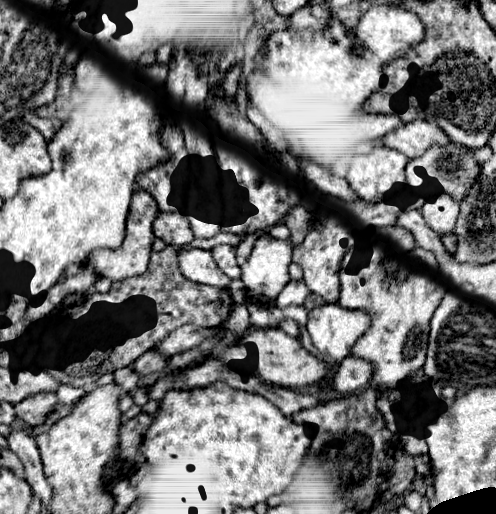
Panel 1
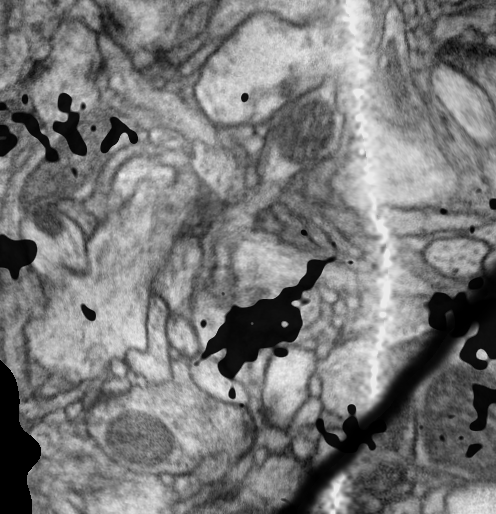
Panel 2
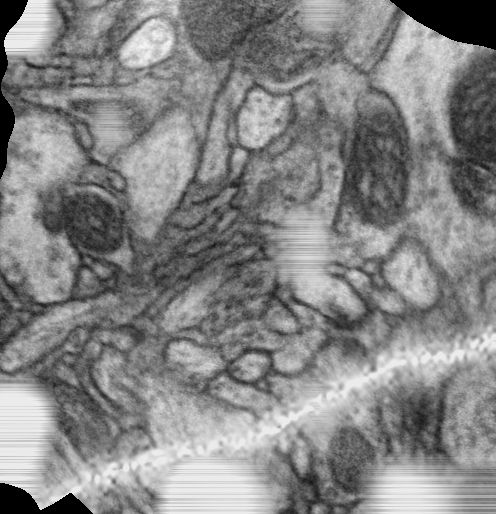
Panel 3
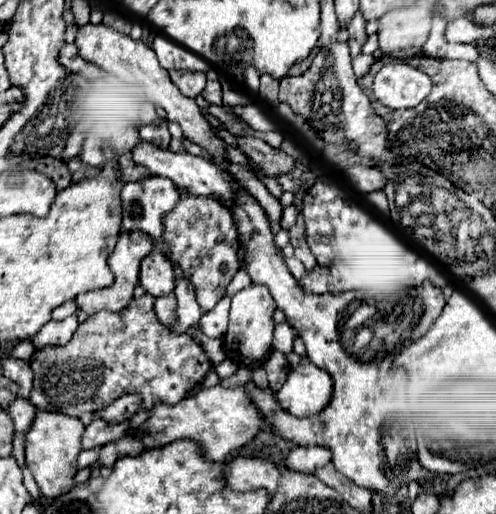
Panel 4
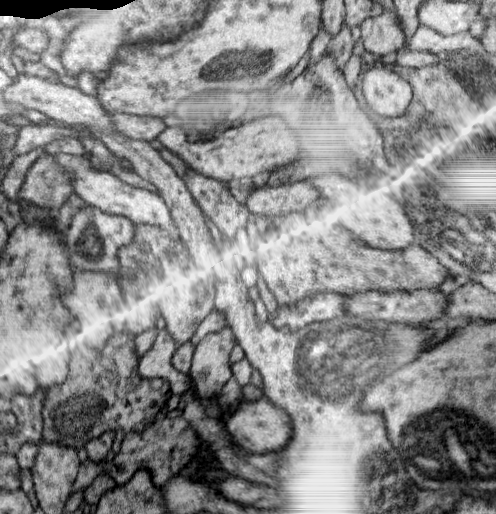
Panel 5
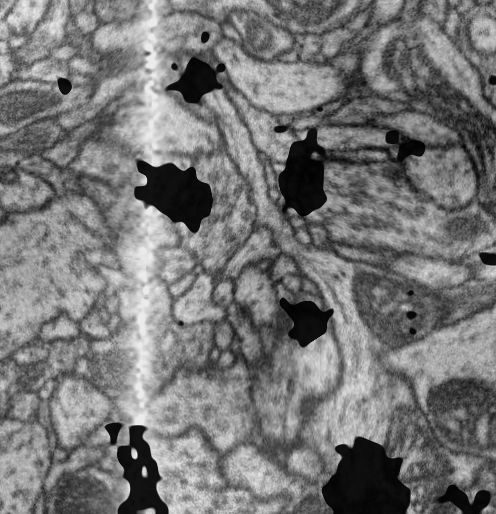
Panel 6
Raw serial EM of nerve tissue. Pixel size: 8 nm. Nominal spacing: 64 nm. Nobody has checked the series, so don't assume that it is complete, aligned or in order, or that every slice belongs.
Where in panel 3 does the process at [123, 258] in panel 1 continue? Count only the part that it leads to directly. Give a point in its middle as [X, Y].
[222, 386]

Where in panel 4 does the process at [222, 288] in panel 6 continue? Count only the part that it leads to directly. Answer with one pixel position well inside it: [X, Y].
[214, 323]

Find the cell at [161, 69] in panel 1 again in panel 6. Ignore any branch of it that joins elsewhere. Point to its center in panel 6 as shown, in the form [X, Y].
[282, 89]

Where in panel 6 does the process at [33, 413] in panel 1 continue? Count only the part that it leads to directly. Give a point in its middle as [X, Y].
[24, 406]

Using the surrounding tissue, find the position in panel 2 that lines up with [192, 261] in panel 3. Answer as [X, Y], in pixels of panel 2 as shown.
[304, 240]

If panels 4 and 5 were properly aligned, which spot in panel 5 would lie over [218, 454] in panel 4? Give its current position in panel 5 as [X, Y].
[171, 477]

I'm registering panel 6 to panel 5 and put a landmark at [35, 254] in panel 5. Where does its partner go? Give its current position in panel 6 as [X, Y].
[92, 215]

